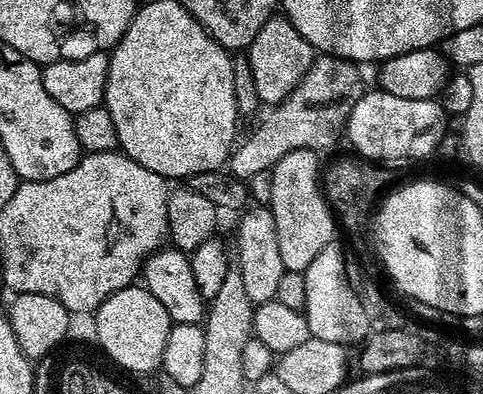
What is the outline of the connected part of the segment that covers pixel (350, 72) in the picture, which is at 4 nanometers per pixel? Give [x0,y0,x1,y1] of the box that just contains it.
[226,56,366,180]

